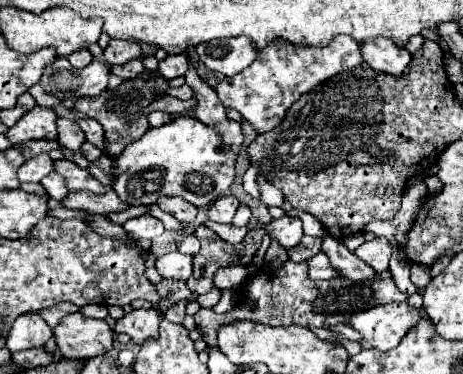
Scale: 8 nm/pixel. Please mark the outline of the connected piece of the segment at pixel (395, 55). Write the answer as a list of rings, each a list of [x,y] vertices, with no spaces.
[[[368,38],[360,46],[362,60],[378,72],[402,74],[410,62],[410,52],[406,48],[396,48],[388,38]]]

